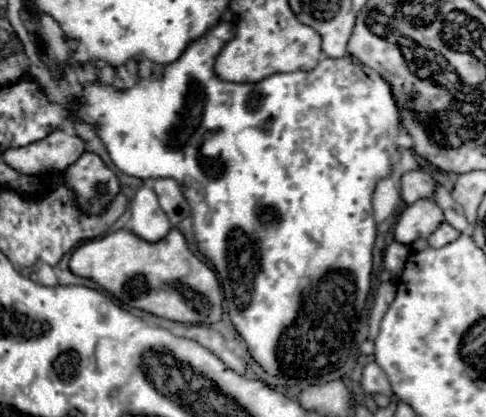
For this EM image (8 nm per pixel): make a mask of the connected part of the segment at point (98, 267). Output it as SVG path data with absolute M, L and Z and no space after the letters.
M176 228L156 244L140 240L130 230L88 240L74 250L68 266L72 274L94 280L122 304L166 320L214 324L222 316L222 294L214 270L188 250L184 236Z

